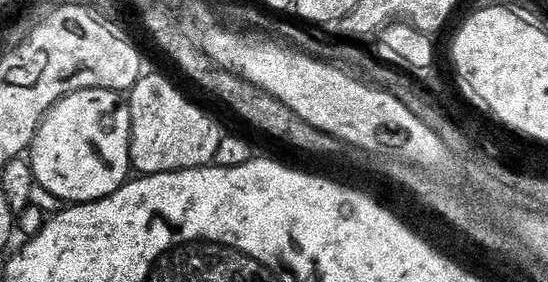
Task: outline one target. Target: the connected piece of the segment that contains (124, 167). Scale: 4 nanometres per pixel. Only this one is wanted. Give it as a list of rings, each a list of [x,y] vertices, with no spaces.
[[[82,89],[78,93],[70,93],[62,101],[58,101],[56,107],[50,109],[50,113],[42,121],[38,133],[34,137],[30,148],[30,162],[32,172],[36,178],[36,185],[46,189],[47,192],[60,198],[65,205],[75,205],[78,203],[93,203],[99,199],[105,199],[113,195],[116,190],[125,183],[129,182],[130,172],[132,171],[132,158],[130,157],[130,141],[132,140],[132,108],[126,102],[125,96],[119,91],[110,89]]]

